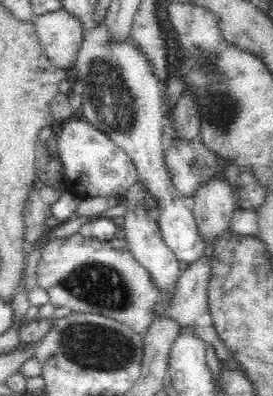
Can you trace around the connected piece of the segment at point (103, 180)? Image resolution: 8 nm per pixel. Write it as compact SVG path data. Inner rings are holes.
M73 110L71 118L54 125L57 137L57 153L63 164L63 188L79 197L79 200L98 196L123 196L138 181L134 162L127 156L125 149L119 148L109 137L89 124L83 118L83 110Z

